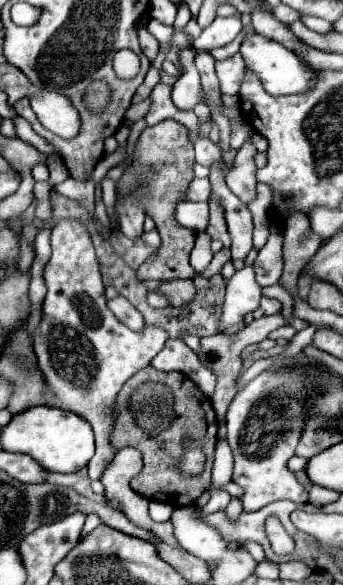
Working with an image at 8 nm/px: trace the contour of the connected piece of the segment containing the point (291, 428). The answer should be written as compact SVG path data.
M299 369L263 371L247 383L229 405L225 423L227 443L233 449L233 481L243 489L239 501L245 511L259 511L279 499L293 503L307 503L309 499L307 489L287 467L287 461L295 455L295 447L305 429L305 401L315 393L307 379L309 377Z

